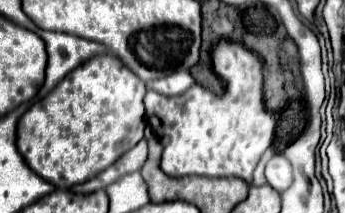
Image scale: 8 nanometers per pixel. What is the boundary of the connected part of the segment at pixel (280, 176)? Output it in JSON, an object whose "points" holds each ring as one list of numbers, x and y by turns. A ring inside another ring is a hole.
{"points":[[275,155,265,169,265,177,267,183,275,189,275,191,285,191,291,183,293,183,293,173,291,173,291,163,285,159,285,155]]}

